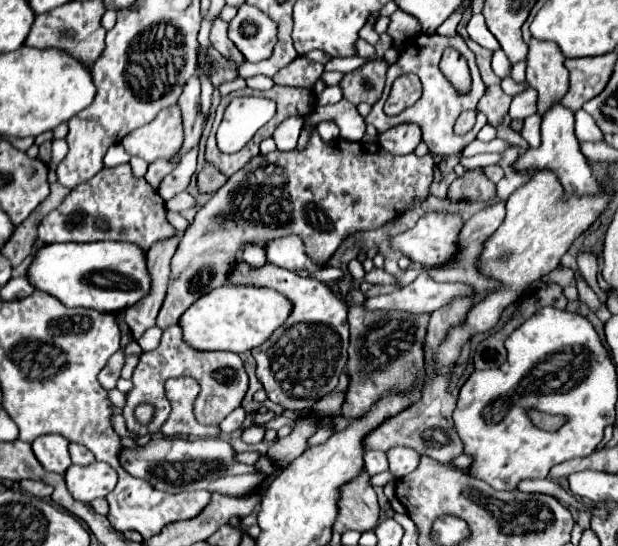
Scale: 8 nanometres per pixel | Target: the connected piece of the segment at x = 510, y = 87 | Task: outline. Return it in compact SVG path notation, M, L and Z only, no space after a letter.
M505 78L505 80L501 82L501 88L503 88L503 92L505 92L505 94L515 96L515 94L519 94L519 92L527 90L527 88L529 88L529 84L517 84L517 82L513 82L511 78Z

